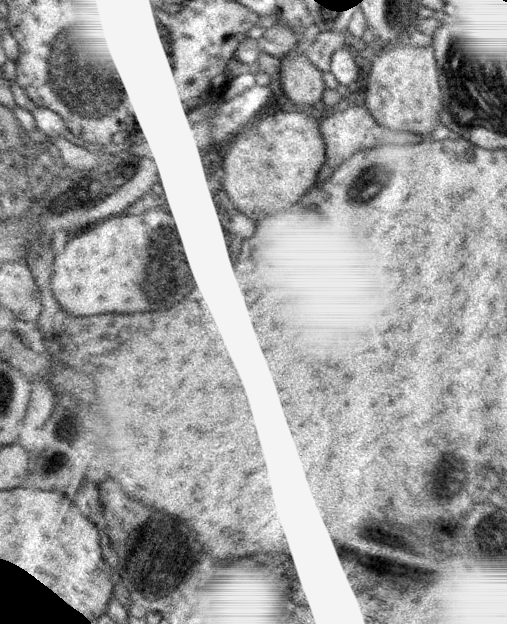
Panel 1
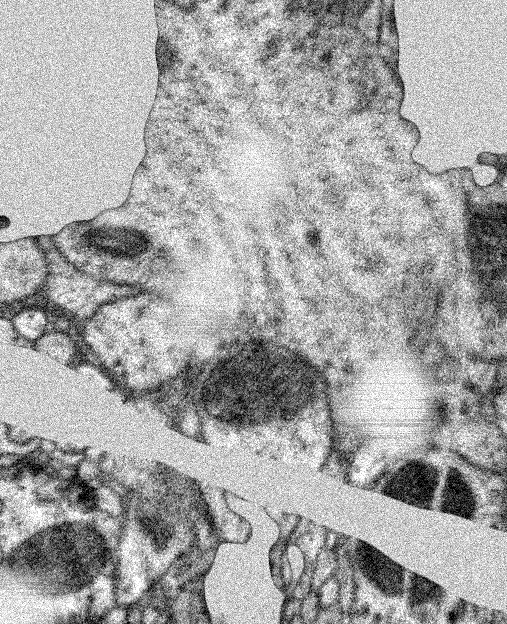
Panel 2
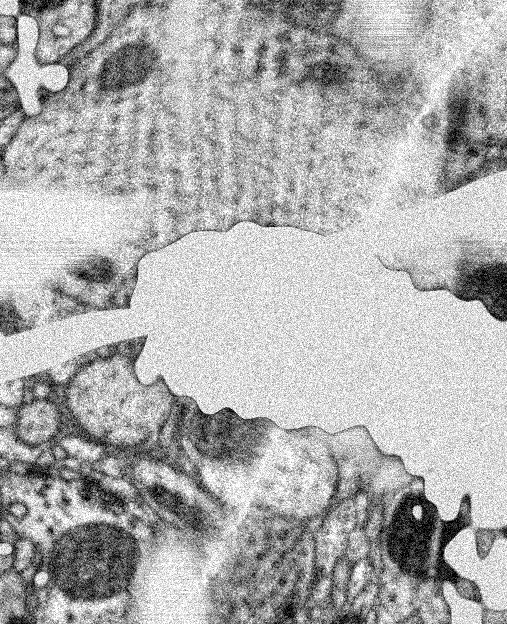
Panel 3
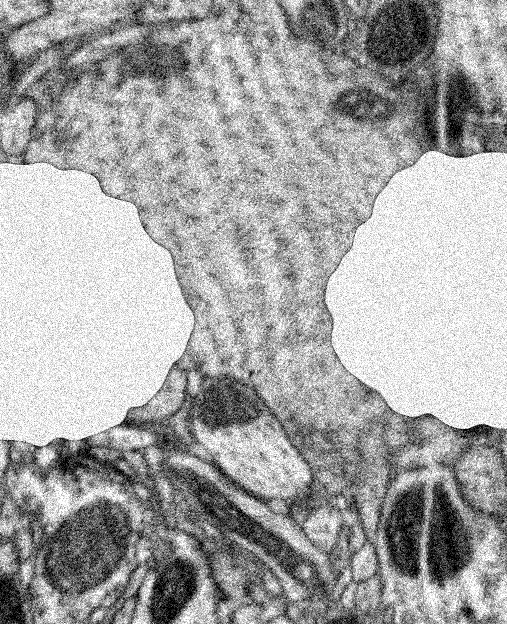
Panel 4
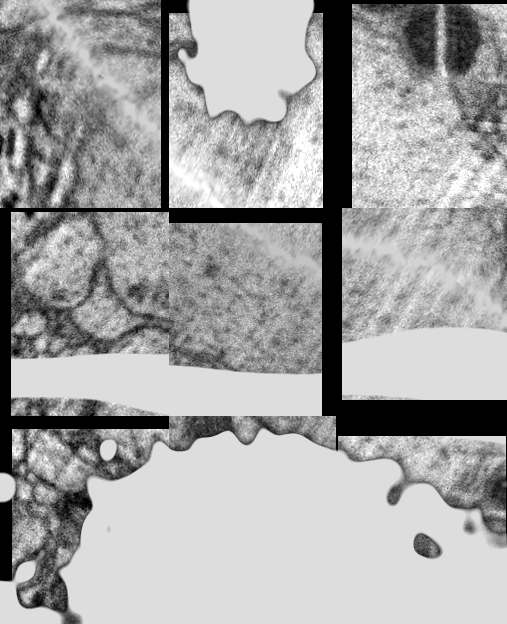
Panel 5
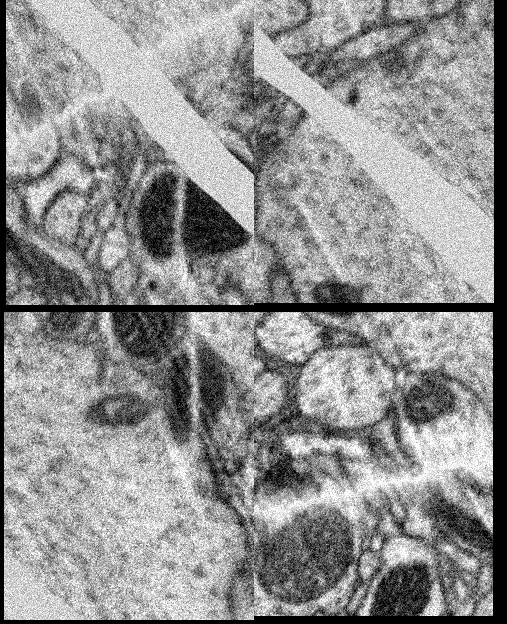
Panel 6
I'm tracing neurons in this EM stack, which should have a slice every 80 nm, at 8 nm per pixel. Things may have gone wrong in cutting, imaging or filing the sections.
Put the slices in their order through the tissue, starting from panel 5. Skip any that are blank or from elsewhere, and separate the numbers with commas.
5, 6, 4, 1, 3, 2

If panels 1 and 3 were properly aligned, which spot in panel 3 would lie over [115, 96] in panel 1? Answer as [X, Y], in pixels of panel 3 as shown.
[104, 530]

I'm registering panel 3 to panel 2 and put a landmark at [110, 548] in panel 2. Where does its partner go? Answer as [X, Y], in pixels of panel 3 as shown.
[138, 547]

